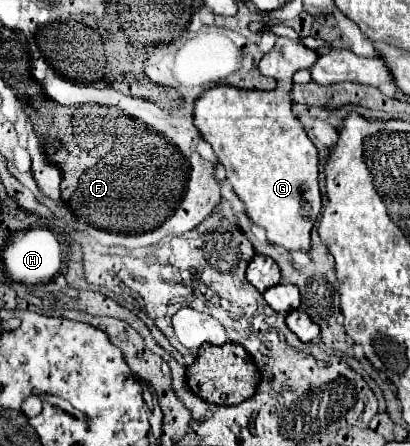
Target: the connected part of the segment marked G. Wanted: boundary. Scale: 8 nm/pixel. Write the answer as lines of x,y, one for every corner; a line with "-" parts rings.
277,38
271,52
267,52
258,64
262,75
277,81
275,90
237,90
229,84
215,84
195,100
193,108
193,124
213,146
219,164
223,164
227,172
227,180
245,204
247,216
265,228
269,242
285,250
301,252
311,248
311,228
321,210
317,184
319,158
317,148
293,114
290,97
295,70
313,66
317,58
319,54
303,44

